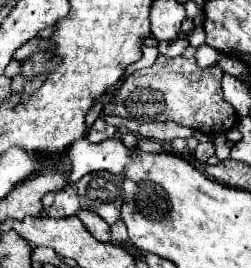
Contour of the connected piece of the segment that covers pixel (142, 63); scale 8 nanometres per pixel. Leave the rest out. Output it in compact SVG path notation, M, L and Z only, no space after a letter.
M157 46L143 48L143 56L141 56L141 60L137 60L135 64L131 64L131 66L127 68L127 74L129 74L129 72L135 72L135 70L139 70L139 68L151 66L151 64L157 60L157 56L159 56L159 50L157 50Z

